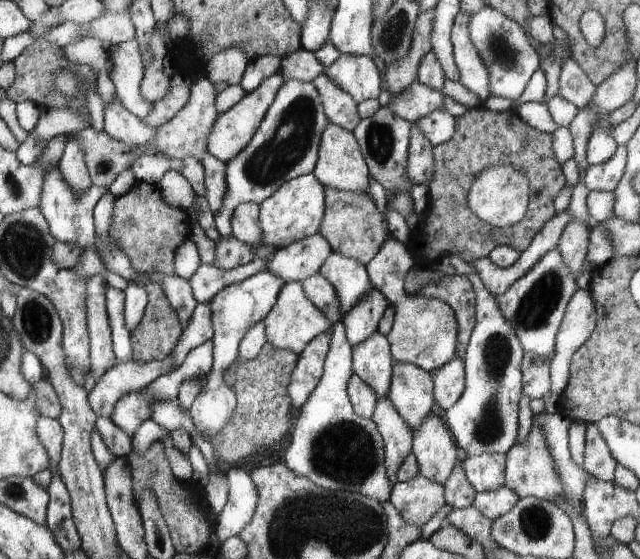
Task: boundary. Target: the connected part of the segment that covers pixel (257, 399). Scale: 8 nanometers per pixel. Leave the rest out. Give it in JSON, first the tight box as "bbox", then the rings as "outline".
{"bbox":[204,341,299,466],"outline":[[[266,341],[256,359],[242,362],[236,359],[228,369],[234,372],[233,390],[237,397],[230,421],[215,436],[204,436],[212,445],[218,461],[224,466],[234,465],[243,457],[251,457],[270,449],[280,442],[292,427],[290,420],[291,399],[288,393],[291,373],[294,371],[299,354],[293,351],[274,348]]]}

